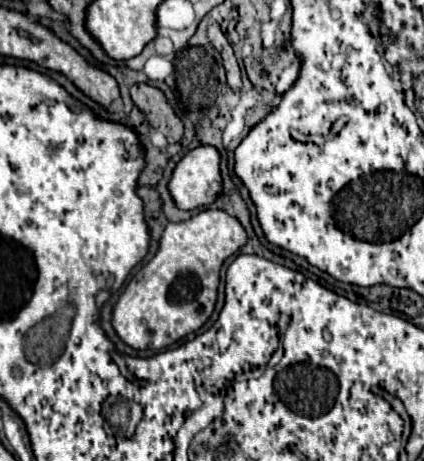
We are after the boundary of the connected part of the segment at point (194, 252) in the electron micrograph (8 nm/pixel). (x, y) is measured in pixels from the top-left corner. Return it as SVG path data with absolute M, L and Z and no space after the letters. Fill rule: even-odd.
M201 210L185 222L169 222L157 254L113 306L111 322L117 336L135 350L161 350L199 330L215 308L221 264L245 242L247 234L239 220L223 210Z

